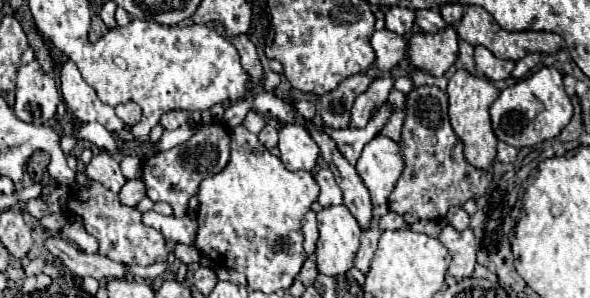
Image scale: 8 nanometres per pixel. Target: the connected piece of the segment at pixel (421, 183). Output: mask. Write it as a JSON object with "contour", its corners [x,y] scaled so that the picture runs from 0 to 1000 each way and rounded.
{"contour":[[[739,285],[732,292],[705,292],[688,319],[688,399],[681,426],[681,460],[675,473],[681,520],[685,520],[685,574],[661,654],[658,695],[661,708],[675,721],[702,721],[705,735],[749,735],[756,728],[759,701],[769,688],[786,688],[793,668],[810,668],[827,628],[827,594],[800,560],[786,520],[783,520],[783,480],[776,473],[763,399],[759,399],[759,319],[742,299]]]}

